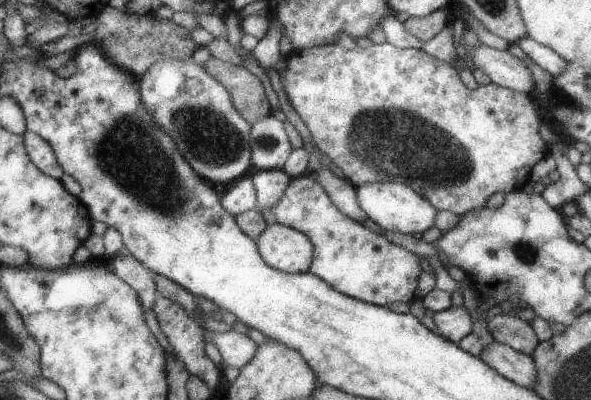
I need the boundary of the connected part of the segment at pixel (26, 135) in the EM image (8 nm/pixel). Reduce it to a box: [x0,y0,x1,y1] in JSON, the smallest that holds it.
[22,130,63,180]

